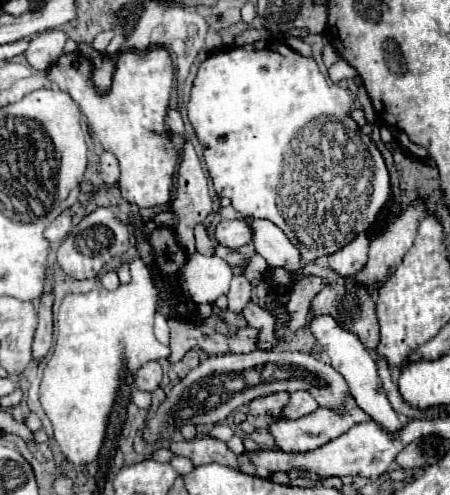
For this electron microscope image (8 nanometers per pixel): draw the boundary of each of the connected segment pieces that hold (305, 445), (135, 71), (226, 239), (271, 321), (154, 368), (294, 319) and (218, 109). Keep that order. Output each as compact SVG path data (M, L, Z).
M347 394L343 408L345 408L345 412L343 412L343 414L337 414L337 410L329 410L329 408L325 408L325 406L319 406L315 412L311 412L311 414L307 414L307 416L303 416L303 418L273 422L273 424L269 426L269 432L273 434L273 438L275 438L275 442L277 442L277 448L283 450L283 452L307 452L307 450L315 450L315 448L323 446L325 442L331 442L331 440L335 440L337 436L345 434L351 426L371 420L369 414L365 414L365 412L357 406L353 394Z
M149 48L145 52L123 52L117 60L113 84L107 94L99 94L91 84L91 62L81 54L63 54L49 70L47 78L53 86L71 94L81 106L87 124L101 142L103 150L113 152L121 166L119 190L129 204L151 208L173 198L175 180L175 148L165 126L165 114L171 92L173 60L165 48Z
M229 220L229 222L219 222L213 230L213 238L217 244L225 248L241 248L243 244L249 244L253 240L253 232L247 224L247 220Z
M249 302L243 310L243 316L249 326L259 328L259 350L269 350L277 342L277 322L275 318L261 306Z
M147 362L145 366L141 366L135 374L135 386L139 390L145 390L145 392L153 392L155 388L159 388L161 384L161 378L163 378L163 372L161 372L161 366L159 362Z
M307 276L297 282L297 286L291 288L289 292L289 302L287 302L287 312L289 312L289 330L297 332L309 322L309 304L315 298L315 294L323 288L321 278L317 276Z
M253 42L253 44L245 44L245 46L235 46L229 50L219 50L213 52L207 60L201 62L195 80L193 80L193 88L189 94L189 102L187 102L187 118L199 138L199 142L203 144L203 158L209 170L209 176L213 180L215 192L219 196L227 196L231 200L231 206L235 210L239 210L245 216L253 216L253 218L267 218L273 224L277 224L285 236L297 246L297 250L301 250L301 262L309 264L315 262L319 258L325 258L329 254L335 254L337 250L341 250L343 246L347 246L349 242L353 242L353 238L357 238L357 234L369 232L381 212L381 208L387 204L389 196L391 196L391 184L389 184L389 172L387 166L383 162L381 152L377 150L377 146L373 144L373 140L363 140L361 128L357 126L357 122L349 116L351 112L351 96L345 88L341 88L339 84L329 80L329 106L271 106L271 102L263 104L263 96L273 96L277 98L277 104L285 102L285 104L293 104L299 102L303 96L311 96L317 90L317 72L321 70L319 62L315 60L317 68L311 68L311 60L313 56L301 56L299 52L291 50L287 44L281 42L281 48L273 50L267 48L267 42Z

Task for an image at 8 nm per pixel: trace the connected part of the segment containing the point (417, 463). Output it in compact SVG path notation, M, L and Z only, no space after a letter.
M411 442L399 456L397 456L397 464L401 468L409 468L409 470L417 470L417 468L425 468L427 460L419 448L417 442Z

